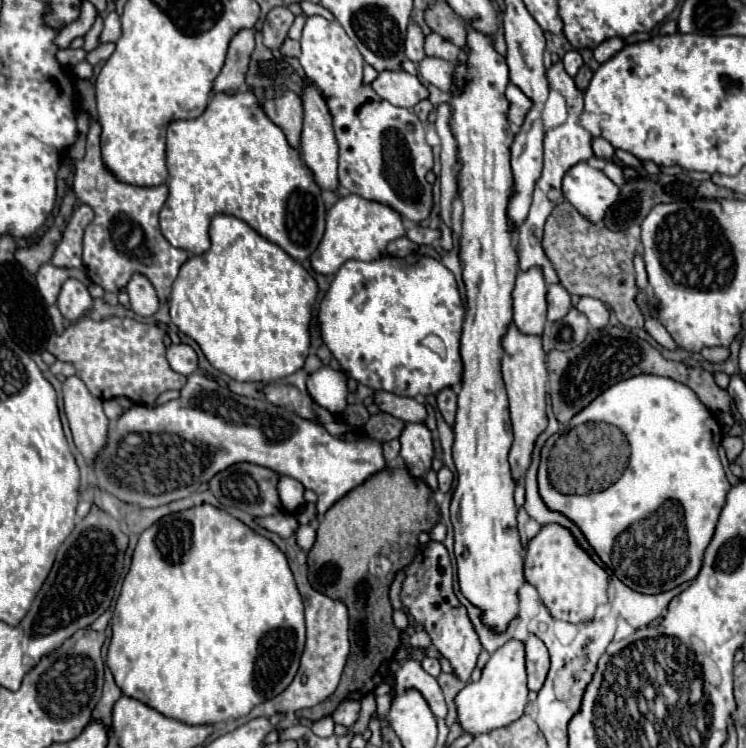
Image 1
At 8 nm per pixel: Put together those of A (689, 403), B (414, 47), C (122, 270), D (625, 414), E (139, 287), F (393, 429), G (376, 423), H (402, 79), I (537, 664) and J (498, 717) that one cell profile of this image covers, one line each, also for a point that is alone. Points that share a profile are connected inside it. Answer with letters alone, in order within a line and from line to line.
A D
B
C
E
F G
H
I
J

